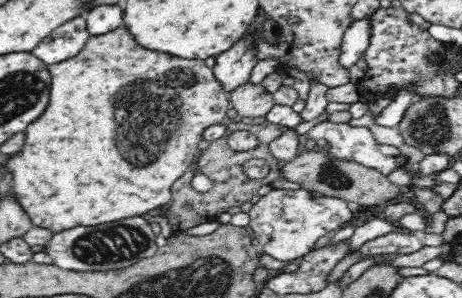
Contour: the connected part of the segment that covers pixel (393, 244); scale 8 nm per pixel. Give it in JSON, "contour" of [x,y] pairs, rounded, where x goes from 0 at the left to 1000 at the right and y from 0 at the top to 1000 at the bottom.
{"contour":[[[842,779],[788,815],[779,829],[779,846],[797,859],[833,856],[835,849],[864,849],[866,859],[874,859],[911,829],[916,829],[911,809],[894,782],[879,789]]]}

